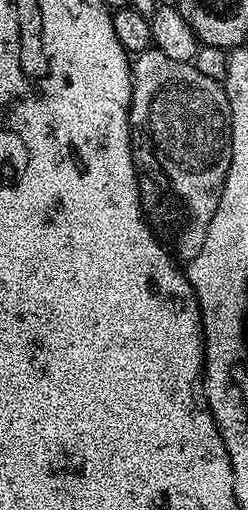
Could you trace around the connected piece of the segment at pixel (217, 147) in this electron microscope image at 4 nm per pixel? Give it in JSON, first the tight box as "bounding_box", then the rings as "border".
{"bounding_box":[130,47,230,261],"border":[[[155,47],[133,56],[130,69],[130,148],[134,158],[134,172],[138,175],[138,192],[142,210],[157,238],[179,260],[189,261],[204,249],[208,225],[220,205],[226,174],[230,168],[230,102],[222,83],[204,77],[193,63],[172,61]]]}

